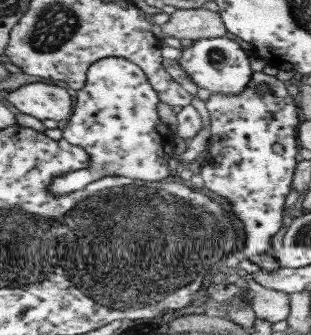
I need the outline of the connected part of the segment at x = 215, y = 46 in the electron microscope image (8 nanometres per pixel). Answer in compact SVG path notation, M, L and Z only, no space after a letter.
M210 37L191 42L189 47L180 47L181 57L177 59L179 67L185 71L187 77L201 89L209 93L224 93L237 95L247 85L252 71L249 66L249 55L239 48L235 41L223 37Z

